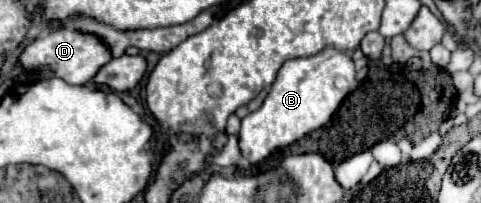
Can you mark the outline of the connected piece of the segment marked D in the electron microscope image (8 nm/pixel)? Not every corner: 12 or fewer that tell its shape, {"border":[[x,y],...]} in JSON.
{"border":[[66,27],[20,55],[36,79],[86,85],[110,49]]}

